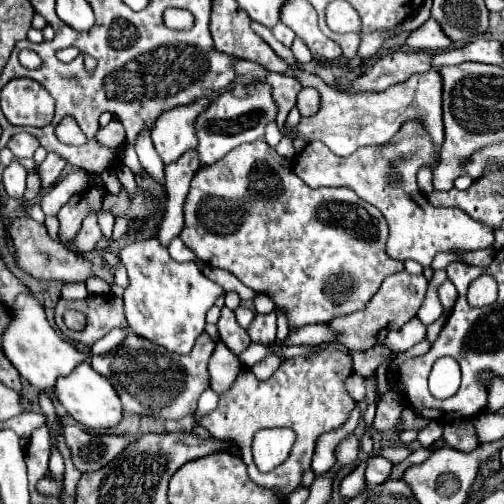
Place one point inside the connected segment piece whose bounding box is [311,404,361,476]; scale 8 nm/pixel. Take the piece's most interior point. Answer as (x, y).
(324, 457)

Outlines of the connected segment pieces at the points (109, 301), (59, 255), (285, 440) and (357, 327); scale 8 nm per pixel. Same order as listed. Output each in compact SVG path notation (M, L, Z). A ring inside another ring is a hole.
M103 294L103 296L89 296L87 300L79 302L61 302L55 314L57 326L69 340L81 342L85 346L93 346L99 338L103 338L113 328L125 328L127 320L123 314L123 300L115 294ZM65 310L79 310L85 314L87 324L81 332L69 330L63 324L63 312Z
M27 216L11 218L5 226L7 236L13 240L15 252L11 252L15 264L29 276L37 280L61 280L61 282L85 282L91 276L91 264L73 252L67 252L63 244L53 240L47 234L47 228L43 222L35 222Z
M265 428L255 434L253 458L259 470L269 472L283 464L295 442L295 432L289 428Z
M403 270L385 278L375 298L371 298L371 302L363 310L357 310L355 314L349 314L349 316L333 318L331 322L327 322L327 326L337 334L335 344L343 344L349 350L365 352L375 348L377 344L383 344L383 338L387 338L387 332L399 330L405 322L409 322L421 308L425 294L427 294L425 276L411 276L409 272Z

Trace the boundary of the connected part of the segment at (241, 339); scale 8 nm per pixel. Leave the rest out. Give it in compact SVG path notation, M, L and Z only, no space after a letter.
M221 308L221 316L217 320L217 330L219 330L219 338L235 354L241 354L251 344L247 330L237 324L235 314L229 308Z

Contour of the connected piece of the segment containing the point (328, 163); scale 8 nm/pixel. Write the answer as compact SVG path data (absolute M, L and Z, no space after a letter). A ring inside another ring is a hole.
M407 122L395 134L395 142L383 146L359 148L347 158L335 156L323 142L309 142L293 160L293 172L311 188L345 186L359 198L377 206L389 222L387 254L395 260L415 260L423 268L429 268L439 252L471 252L489 248L493 244L493 232L481 222L469 218L463 210L433 208L427 204L425 194L417 188L417 170L427 164L435 164L435 148L427 130L419 122Z

